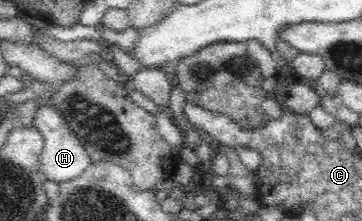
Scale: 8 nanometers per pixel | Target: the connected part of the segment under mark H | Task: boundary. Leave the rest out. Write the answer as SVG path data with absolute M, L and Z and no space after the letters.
M46 104L39 107L32 127L38 129L40 135L44 137L44 148L40 162L42 173L44 173L44 177L48 181L58 183L59 185L72 182L92 164L88 151L74 135L70 127L68 127L68 123L62 117L62 113L56 109L56 106Z

